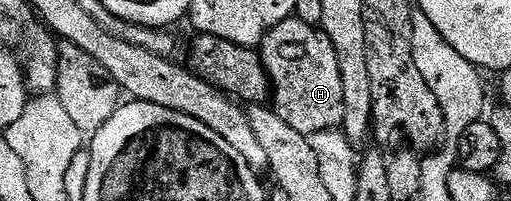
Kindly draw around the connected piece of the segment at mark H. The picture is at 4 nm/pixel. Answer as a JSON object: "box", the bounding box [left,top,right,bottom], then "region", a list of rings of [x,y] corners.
{"box":[259,19,343,135],"region":[[[290,19],[279,23],[263,38],[259,52],[271,82],[271,107],[279,119],[283,119],[283,123],[306,135],[340,126],[343,119],[343,78],[339,75],[339,59],[335,59],[335,47],[331,47],[331,39],[327,39],[324,31],[318,26]]]}

